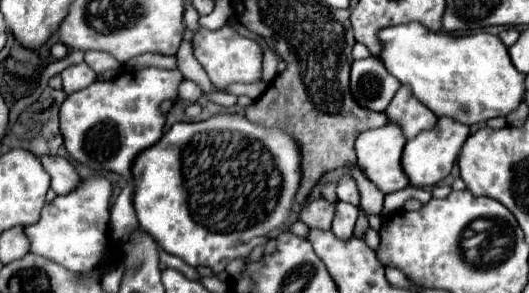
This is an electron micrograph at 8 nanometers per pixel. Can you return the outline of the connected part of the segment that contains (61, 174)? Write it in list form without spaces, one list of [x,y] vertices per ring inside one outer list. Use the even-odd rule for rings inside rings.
[[[41,155],[39,161],[45,167],[45,171],[51,175],[51,189],[57,195],[65,195],[79,185],[79,175],[77,175],[75,167],[65,157]]]

